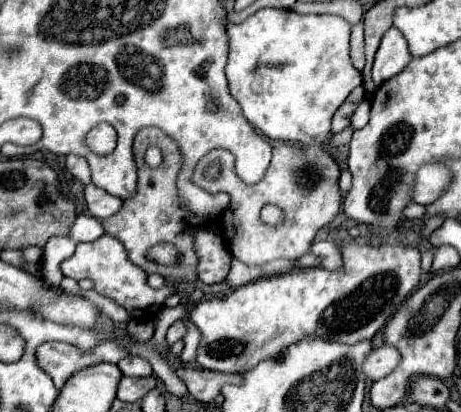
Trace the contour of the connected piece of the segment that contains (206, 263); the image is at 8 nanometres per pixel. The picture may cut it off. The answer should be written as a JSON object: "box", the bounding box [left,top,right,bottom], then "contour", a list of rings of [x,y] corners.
{"box":[197,229,231,285],"contour":[[[209,229],[197,233],[197,255],[199,255],[199,279],[207,285],[225,281],[231,269],[231,253],[225,251],[225,243],[219,235]]]}

